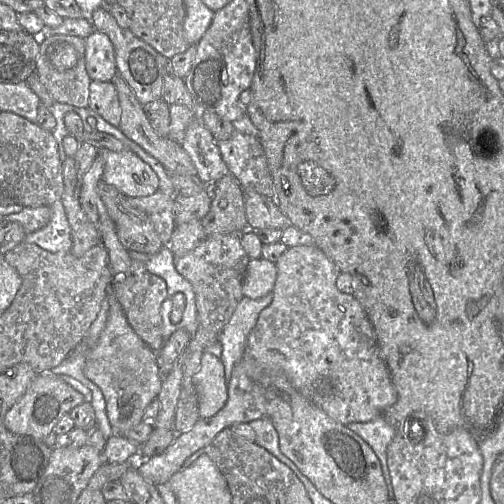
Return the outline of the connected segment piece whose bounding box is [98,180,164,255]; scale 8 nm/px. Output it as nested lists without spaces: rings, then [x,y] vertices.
[[[103,180],[98,184],[98,193],[115,224],[120,243],[128,252],[153,255],[164,247],[151,219],[132,206],[129,197]]]

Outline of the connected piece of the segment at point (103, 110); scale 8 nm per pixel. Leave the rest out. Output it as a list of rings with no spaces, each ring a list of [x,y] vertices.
[[[91,80],[88,108],[98,113],[109,124],[120,125],[121,110],[117,90],[111,81]]]

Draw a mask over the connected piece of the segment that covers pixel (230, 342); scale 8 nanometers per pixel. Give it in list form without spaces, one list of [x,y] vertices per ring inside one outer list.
[[[272,292],[259,299],[243,297],[229,322],[220,332],[218,337],[218,342],[222,347],[220,360],[224,366],[227,381],[230,380],[234,367],[243,357],[248,336],[260,312],[270,305],[272,299]]]

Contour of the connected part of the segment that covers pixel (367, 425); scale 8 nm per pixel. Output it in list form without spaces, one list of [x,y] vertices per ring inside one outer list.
[[[378,416],[369,422],[351,422],[347,427],[358,434],[374,451],[378,457],[386,482],[388,496],[395,498],[387,463],[387,446],[393,440],[396,430],[383,416]]]

